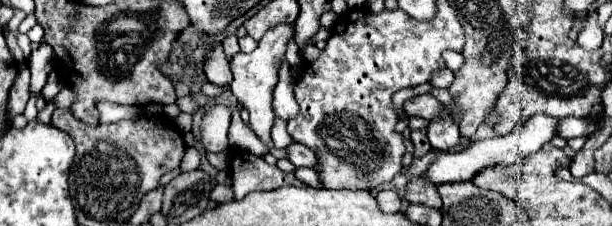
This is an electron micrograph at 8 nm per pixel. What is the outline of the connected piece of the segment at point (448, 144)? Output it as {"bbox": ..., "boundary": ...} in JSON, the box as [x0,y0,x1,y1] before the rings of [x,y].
{"bbox":[427,110,461,152],"boundary":[[[445,110],[445,120],[431,120],[429,122],[427,136],[429,136],[429,142],[435,150],[445,150],[445,152],[455,148],[461,138],[457,124],[449,116],[449,110]]]}

